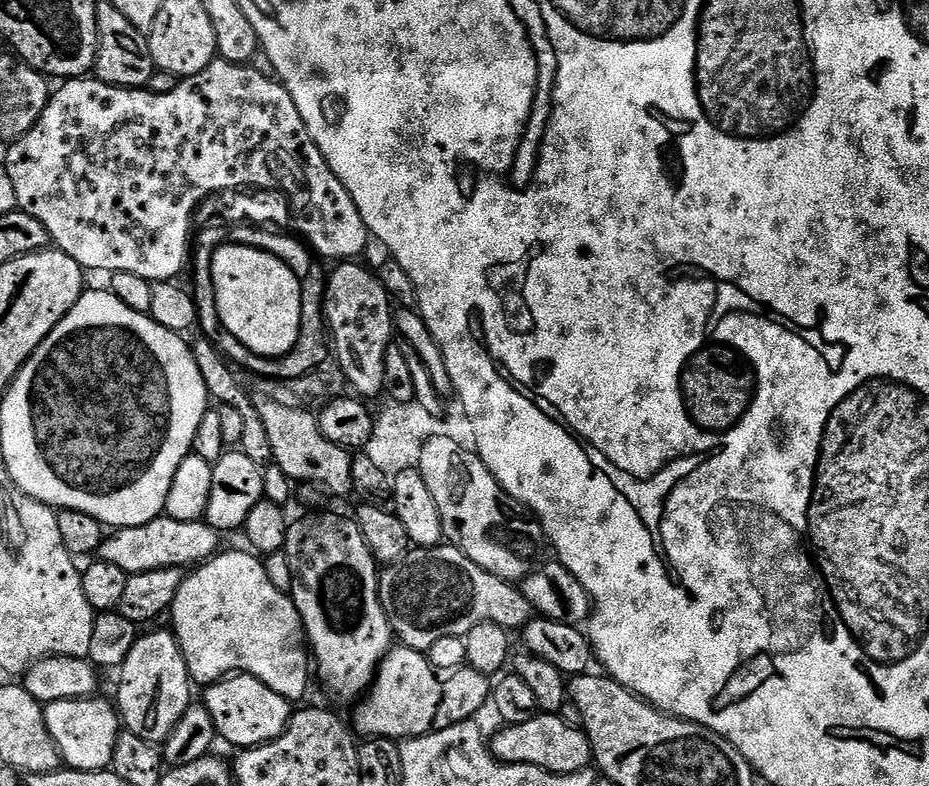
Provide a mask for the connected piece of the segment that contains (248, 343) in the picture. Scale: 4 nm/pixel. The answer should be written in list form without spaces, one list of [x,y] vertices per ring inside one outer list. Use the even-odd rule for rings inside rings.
[[[227,242],[212,256],[212,285],[223,330],[258,356],[282,357],[298,342],[302,318],[302,281],[274,254]]]

